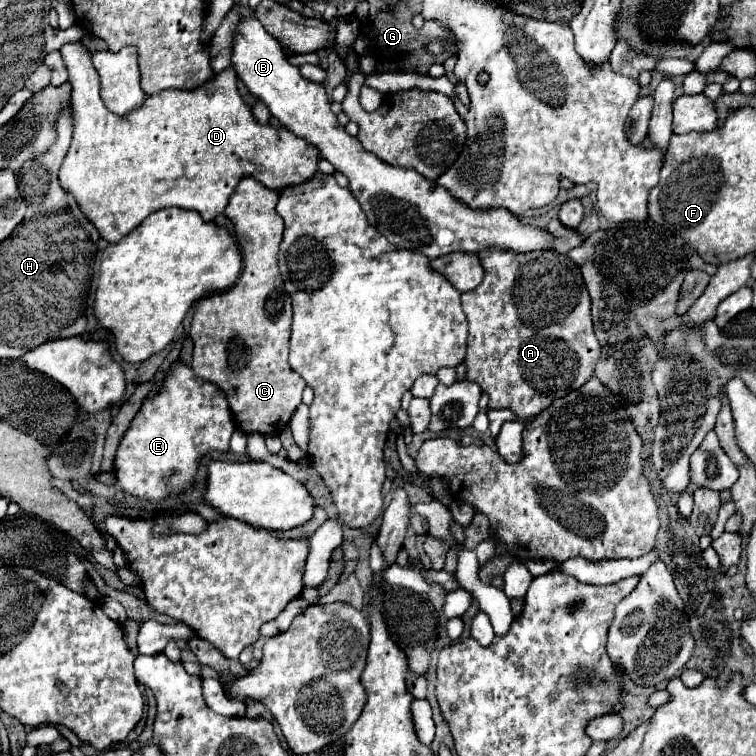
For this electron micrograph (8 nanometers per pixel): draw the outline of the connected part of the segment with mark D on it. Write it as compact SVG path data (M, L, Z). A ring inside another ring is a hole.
M69 43L61 49L61 55L63 55L63 61L67 63L67 69L69 69L69 81L71 81L71 101L73 101L73 113L75 113L75 131L73 131L73 141L71 141L71 147L65 155L65 161L61 165L61 171L59 171L59 181L63 185L65 191L73 193L81 211L87 215L87 219L97 227L97 231L101 233L101 237L109 243L117 243L121 241L125 235L129 235L149 213L153 211L159 211L161 207L179 207L179 209L193 209L197 211L203 221L213 221L217 215L221 215L227 207L227 201L233 193L233 189L237 187L237 183L241 181L241 177L253 177L257 179L259 183L263 183L265 187L269 189L275 189L275 191L281 191L283 187L293 187L293 185L301 185L305 183L307 179L311 179L317 171L319 171L319 151L315 145L305 145L305 141L301 141L297 135L293 135L287 127L279 125L279 127L273 127L273 125L261 125L255 121L253 113L251 113L251 107L245 105L245 101L241 99L239 91L237 91L237 75L233 69L227 69L227 71L221 71L219 75L215 75L211 79L211 83L203 85L203 87L197 87L193 91L181 91L181 89L163 89L159 91L157 95L151 95L143 101L141 107L135 107L133 111L129 111L127 115L119 117L115 113L111 113L105 103L101 101L101 95L99 95L99 75L91 63L91 55L89 51L85 51L85 47L81 43Z

